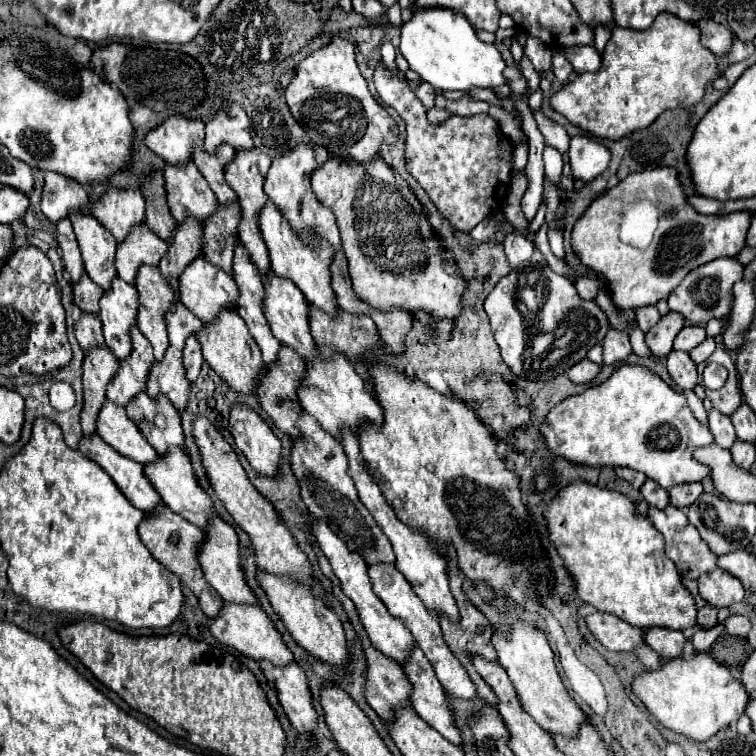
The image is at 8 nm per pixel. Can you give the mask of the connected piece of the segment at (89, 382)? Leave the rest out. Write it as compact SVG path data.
M96 348L90 350L84 356L84 410L82 410L82 430L84 436L92 436L96 432L96 420L100 414L100 408L104 406L104 392L108 386L108 380L116 376L120 362L112 356L108 348Z

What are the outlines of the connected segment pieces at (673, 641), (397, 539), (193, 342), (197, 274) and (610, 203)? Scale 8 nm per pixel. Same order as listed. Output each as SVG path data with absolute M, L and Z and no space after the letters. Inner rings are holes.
M650 628L650 630L646 630L646 638L644 640L664 660L680 658L684 654L686 644L688 644L688 638L684 636L684 632L668 630L668 628Z
M344 436L344 452L348 456L350 462L350 476L354 478L360 502L368 508L368 512L374 516L374 520L378 522L378 526L382 528L382 532L390 538L394 554L396 554L396 568L400 568L400 572L406 576L406 580L412 584L414 592L420 596L420 600L424 600L424 606L428 608L428 612L432 616L438 618L448 618L452 624L460 624L460 610L456 606L456 600L450 592L450 582L448 582L448 568L446 568L446 560L432 548L432 544L418 532L414 532L410 526L406 526L404 522L400 522L392 510L392 506L386 502L378 482L372 478L372 474L366 470L366 462L360 456L360 448L358 448L358 440L354 436Z
M188 336L186 348L184 348L184 368L186 368L186 376L190 382L196 382L202 362L204 362L204 358L202 358L200 342L194 336Z
M204 256L196 258L180 276L180 300L204 324L216 324L214 320L218 320L224 306L228 310L236 310L236 296L238 296L238 288L236 288L236 282L232 280L232 276L228 276L224 270L214 268Z
M660 166L654 170L628 174L612 190L596 198L574 224L572 230L574 252L588 268L596 270L608 280L608 292L616 306L624 310L654 306L658 300L668 298L670 292L694 268L722 256L738 256L740 250L746 246L746 232L754 216L752 210L732 212L724 216L704 216L698 214L694 208L674 208L674 204L682 200L686 204L686 196L676 168ZM624 198L634 200L648 198L658 208L660 224L656 228L652 244L646 250L630 246L618 238Z

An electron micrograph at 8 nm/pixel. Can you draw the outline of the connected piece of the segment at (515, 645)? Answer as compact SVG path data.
M518 624L510 632L496 632L492 636L492 644L498 652L498 660L508 672L512 684L516 686L518 698L524 710L550 734L558 736L578 736L582 724L590 724L590 716L576 704L576 700L568 694L558 668L554 664L554 652L546 640L546 636L536 626Z

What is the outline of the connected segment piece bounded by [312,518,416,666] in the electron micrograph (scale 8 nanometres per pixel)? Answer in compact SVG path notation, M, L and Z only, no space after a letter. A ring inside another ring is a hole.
M314 518L312 520L312 532L316 536L316 542L320 546L320 550L326 554L334 574L338 576L340 584L342 584L342 590L344 594L354 602L358 614L360 614L360 620L372 640L372 644L390 660L394 660L396 664L404 666L404 660L408 660L408 656L412 656L412 648L416 648L416 640L412 640L412 634L408 632L408 628L396 620L394 616L390 616L390 612L384 608L384 604L380 604L380 598L376 596L376 592L372 592L372 584L368 584L368 566L366 562L356 554L356 552L350 552L348 546L344 544L344 540L340 540L324 520L318 520Z

